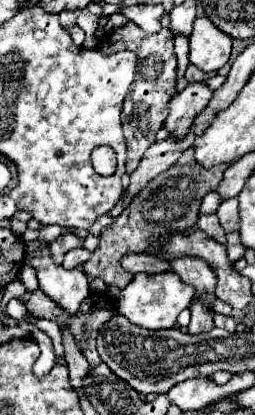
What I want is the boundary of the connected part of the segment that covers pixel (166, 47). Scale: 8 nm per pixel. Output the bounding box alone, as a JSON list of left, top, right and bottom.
[103,23,177,173]

